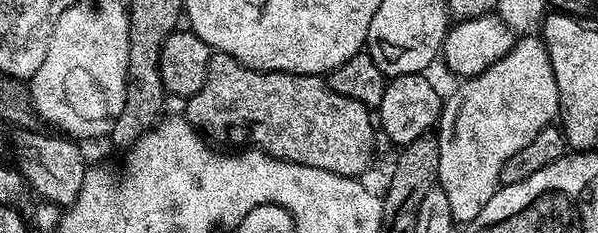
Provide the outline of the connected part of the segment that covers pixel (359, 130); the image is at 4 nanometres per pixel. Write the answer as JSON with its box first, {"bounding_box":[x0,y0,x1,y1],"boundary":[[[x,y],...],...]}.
{"bounding_box":[184,52,376,178],"boundary":[[[214,52],[204,88],[185,99],[184,106],[186,121],[215,143],[251,146],[285,162],[324,168],[345,178],[358,178],[375,161],[376,122],[371,107],[332,92],[325,77],[316,74],[253,70],[232,56]]]}

